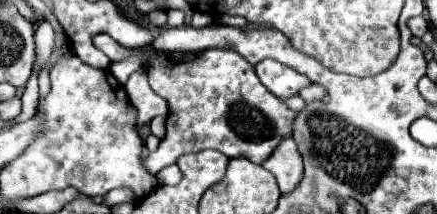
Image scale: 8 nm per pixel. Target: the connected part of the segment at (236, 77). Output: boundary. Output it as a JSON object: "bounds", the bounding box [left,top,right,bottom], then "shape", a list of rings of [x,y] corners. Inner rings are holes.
{"bounds":[143,49,297,175],"shape":[[[207,49],[207,51],[203,51],[203,53],[189,53],[189,55],[187,55],[187,53],[157,53],[153,59],[149,59],[149,61],[143,65],[143,69],[145,69],[147,75],[149,75],[151,89],[153,89],[157,95],[161,95],[161,97],[165,97],[165,99],[169,101],[167,133],[165,133],[165,137],[161,139],[157,151],[149,153],[149,157],[145,159],[145,167],[147,167],[147,171],[151,171],[153,175],[157,175],[163,167],[177,163],[177,159],[179,159],[181,155],[187,155],[187,153],[199,153],[199,151],[203,151],[203,149],[215,149],[215,151],[221,151],[221,153],[225,153],[225,155],[231,157],[231,159],[233,159],[233,157],[245,157],[245,159],[249,159],[249,161],[261,165],[263,161],[267,161],[267,159],[271,157],[271,151],[275,151],[275,147],[277,147],[285,137],[291,137],[291,135],[293,135],[293,119],[295,119],[297,111],[289,109],[279,97],[275,97],[273,93],[269,93],[269,91],[263,87],[263,83],[259,81],[259,77],[255,75],[255,69],[253,69],[253,67],[251,67],[251,65],[237,53],[237,51],[233,51],[233,49]]]}

